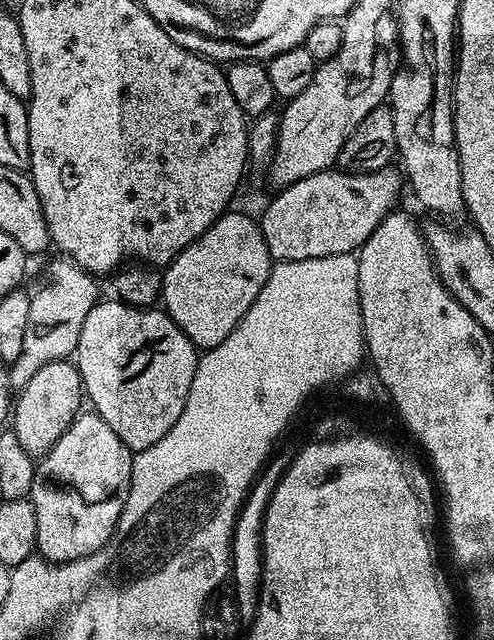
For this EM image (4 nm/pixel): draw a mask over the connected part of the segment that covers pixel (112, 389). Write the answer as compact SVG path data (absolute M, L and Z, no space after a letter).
M116 299L108 300L98 300L87 311L87 319L83 319L75 373L79 381L81 376L80 384L88 404L93 404L92 412L101 416L127 448L140 451L159 443L175 427L175 419L183 415L199 350L160 308L140 309Z

